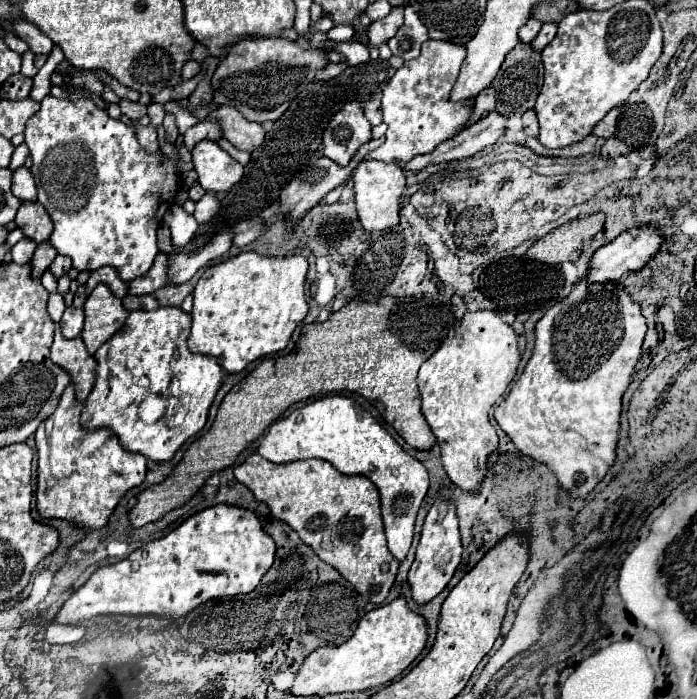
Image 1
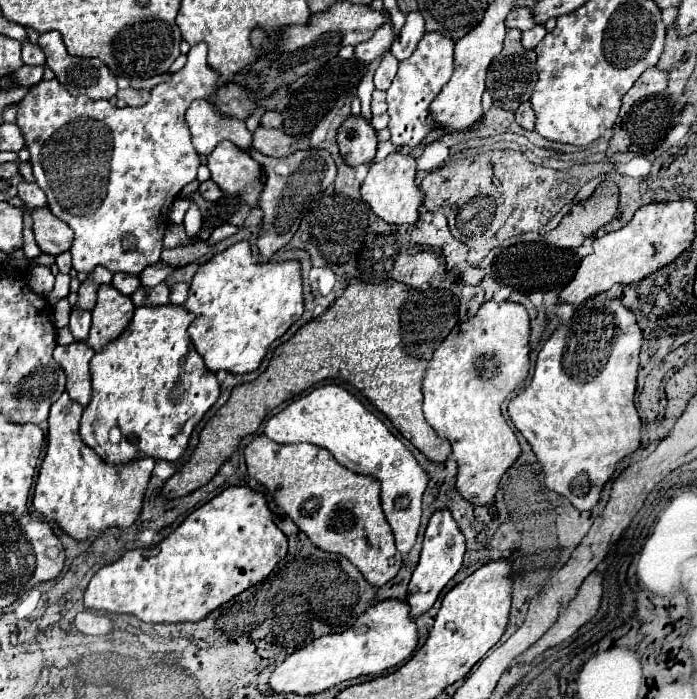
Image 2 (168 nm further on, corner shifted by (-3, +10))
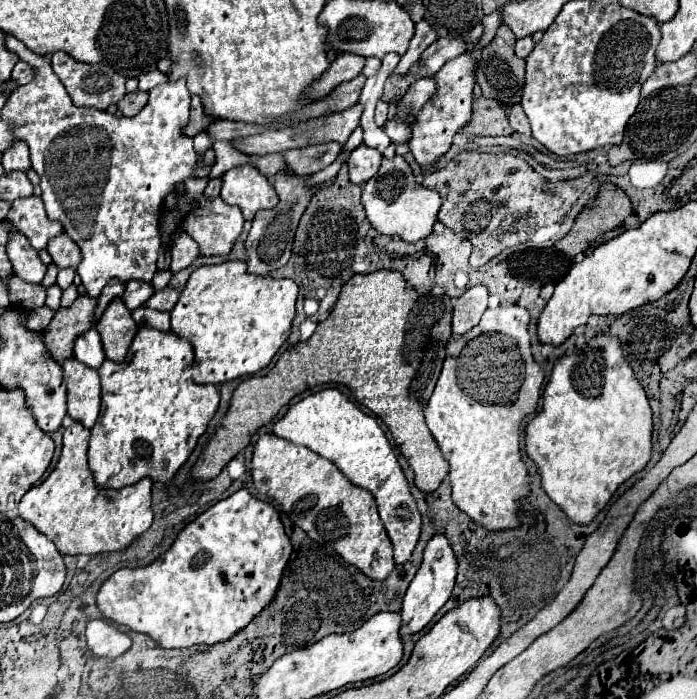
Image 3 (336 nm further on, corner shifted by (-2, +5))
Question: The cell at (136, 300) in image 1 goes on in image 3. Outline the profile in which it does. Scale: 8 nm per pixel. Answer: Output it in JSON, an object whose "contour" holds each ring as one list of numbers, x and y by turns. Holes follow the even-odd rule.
{"contour":[[164,287,162,291,154,293,148,301,146,301,146,307,152,307,156,311,172,311,172,307,176,305,178,301,178,291,174,287]]}

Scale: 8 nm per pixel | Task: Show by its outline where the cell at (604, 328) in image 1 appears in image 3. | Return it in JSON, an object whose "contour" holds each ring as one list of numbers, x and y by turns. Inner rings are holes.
{"contour":[[596,333,584,349,556,361,544,391,542,411,526,427,526,453,538,465,548,497,578,525,592,523,612,499,614,491,646,467,652,457,652,409,634,371,622,357,618,341]]}

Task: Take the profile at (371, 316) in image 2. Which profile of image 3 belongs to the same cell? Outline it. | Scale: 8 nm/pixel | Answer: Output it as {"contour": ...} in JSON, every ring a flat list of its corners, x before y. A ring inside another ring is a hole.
{"contour":[[398,271,354,275,342,287,330,317,318,323,308,341,284,351,268,375,250,377,234,391,222,427,196,461,192,477,204,481,216,477,250,443,252,435,302,391,322,383,340,383,386,423,414,471,414,485,422,493,436,491,448,475,448,465,424,423,424,409,438,381,450,335,452,299,416,293]]}

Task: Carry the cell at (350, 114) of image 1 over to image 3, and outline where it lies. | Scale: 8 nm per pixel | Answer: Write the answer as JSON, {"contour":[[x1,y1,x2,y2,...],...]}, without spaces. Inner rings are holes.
{"contour":[[358,145,350,157,348,157,348,169,350,169,350,181,356,185,366,183,372,179,380,169,382,153,376,149,370,149,366,145]]}

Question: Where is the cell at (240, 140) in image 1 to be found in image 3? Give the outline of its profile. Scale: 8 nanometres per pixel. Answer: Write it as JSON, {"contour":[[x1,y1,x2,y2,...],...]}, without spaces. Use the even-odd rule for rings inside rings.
{"contour":[[320,143,306,149,290,149,286,151,286,163,290,165,290,169,294,169,296,175,310,175,334,163,340,151,342,145,338,143]]}

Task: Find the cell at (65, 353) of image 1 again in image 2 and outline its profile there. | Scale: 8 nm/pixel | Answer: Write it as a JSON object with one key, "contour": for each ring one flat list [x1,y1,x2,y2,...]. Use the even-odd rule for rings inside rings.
{"contour":[[73,342,69,346,57,346,53,356,55,362,67,374,67,392,71,400,87,406,91,396,91,374,89,374,89,360,95,352,85,342]]}

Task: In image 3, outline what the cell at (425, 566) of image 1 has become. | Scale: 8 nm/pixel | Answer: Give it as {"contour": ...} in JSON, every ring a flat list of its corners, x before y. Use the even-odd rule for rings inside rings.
{"contour":[[434,535,426,545,422,565,420,565,418,573,414,575,414,579,412,579,412,583,410,583,410,587,404,595,404,601,402,601,402,611,400,611,400,615,402,615,400,635,402,637,414,635,420,629,424,629,432,621,432,617,440,611,440,607,448,601,448,597,454,589,456,569,458,569,458,561,452,553,452,547,450,547,448,539,444,535]]}

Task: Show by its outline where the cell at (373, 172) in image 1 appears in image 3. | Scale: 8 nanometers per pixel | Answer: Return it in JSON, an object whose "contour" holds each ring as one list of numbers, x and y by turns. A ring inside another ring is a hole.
{"contour":[[396,155,392,159,382,159,380,171,364,185,362,205,366,209,368,221,378,233,398,235,402,241,416,243,432,235,434,223,438,221,438,211,442,207,442,199,436,191,418,185,406,159]]}

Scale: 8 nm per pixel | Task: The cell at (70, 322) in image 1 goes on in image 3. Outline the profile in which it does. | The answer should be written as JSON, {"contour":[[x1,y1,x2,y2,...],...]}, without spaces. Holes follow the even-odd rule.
{"contour":[[94,327,82,337,78,337,78,343,74,343,74,357,92,369,100,369,106,355,102,349,100,333]]}

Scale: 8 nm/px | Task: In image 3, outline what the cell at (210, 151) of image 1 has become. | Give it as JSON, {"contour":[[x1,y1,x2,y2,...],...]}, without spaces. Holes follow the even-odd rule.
{"contour":[[246,163,234,167,222,175,222,199,228,205,236,205,242,209,244,219,252,221,254,215,262,209,274,209,278,205,278,195,270,181,254,169,254,165]]}

